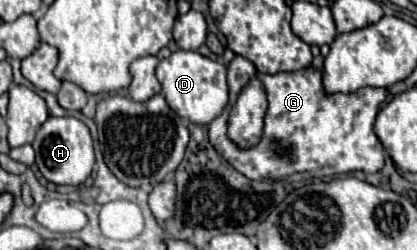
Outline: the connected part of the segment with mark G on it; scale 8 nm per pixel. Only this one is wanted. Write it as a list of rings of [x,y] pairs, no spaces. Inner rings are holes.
[[[238,54],[228,64],[228,86],[230,102],[208,126],[208,138],[228,164],[250,180],[282,180],[296,172],[310,172],[316,178],[332,178],[354,170],[378,172],[384,166],[384,148],[374,134],[374,120],[380,102],[386,100],[386,88],[366,86],[366,100],[362,94],[328,94],[322,84],[322,72],[312,66],[298,72],[262,74],[250,60]],[[252,76],[256,76],[268,92],[268,112],[264,116],[264,130],[258,144],[240,148],[228,138],[228,114],[236,104],[238,92]]]

